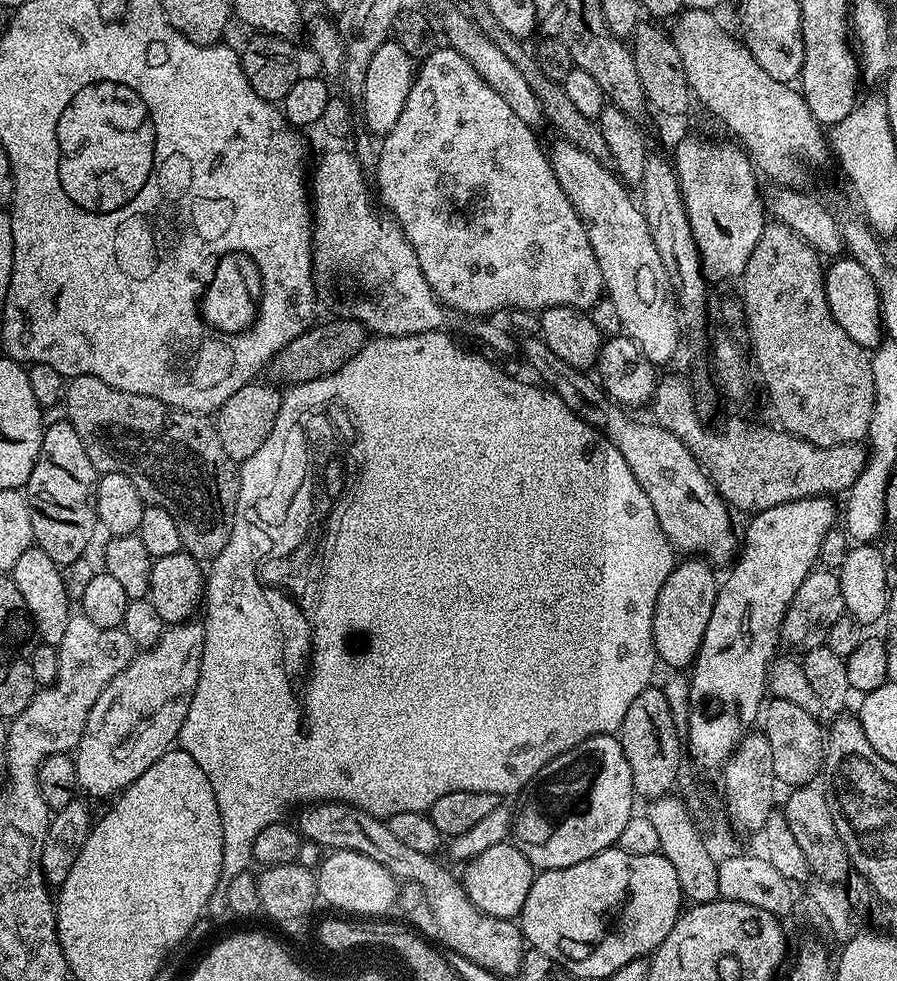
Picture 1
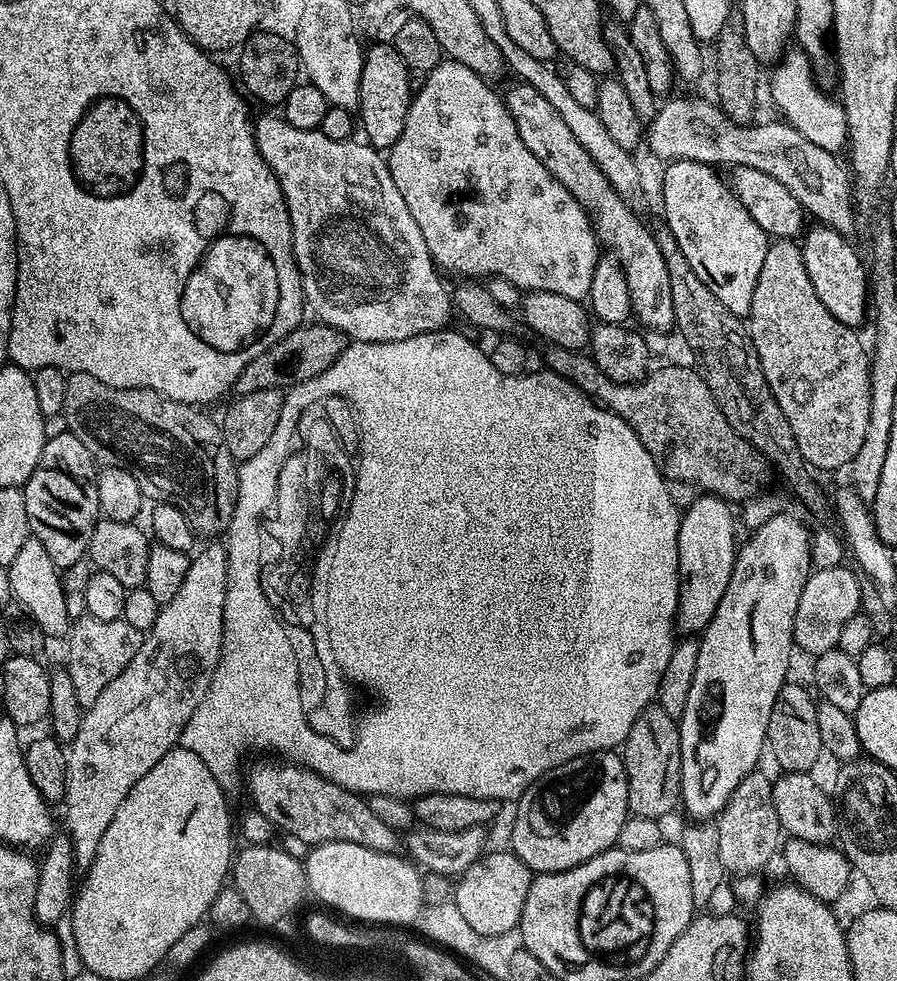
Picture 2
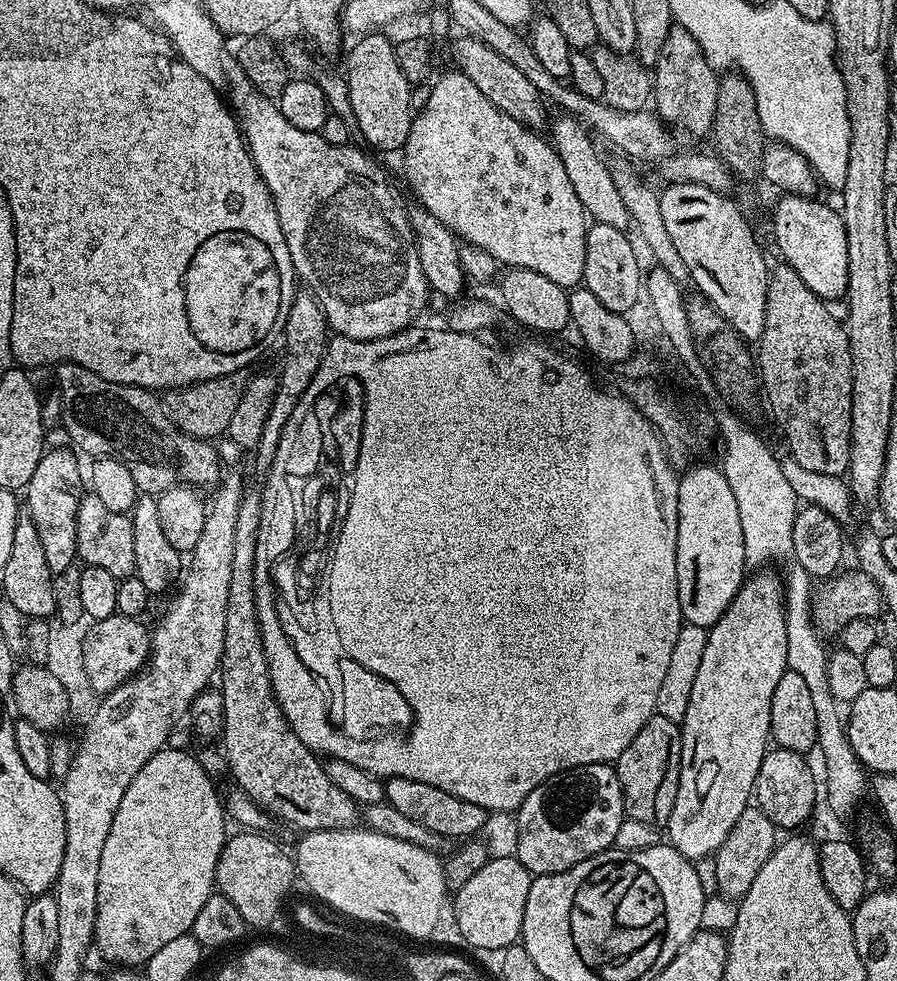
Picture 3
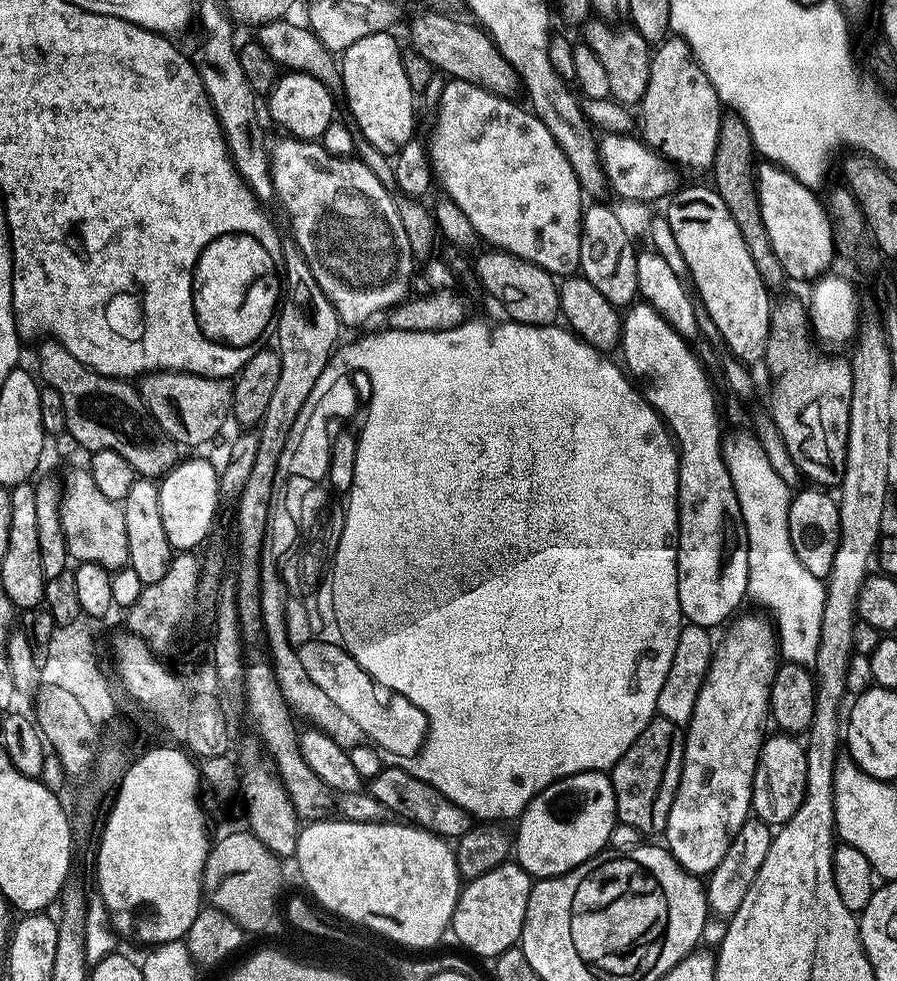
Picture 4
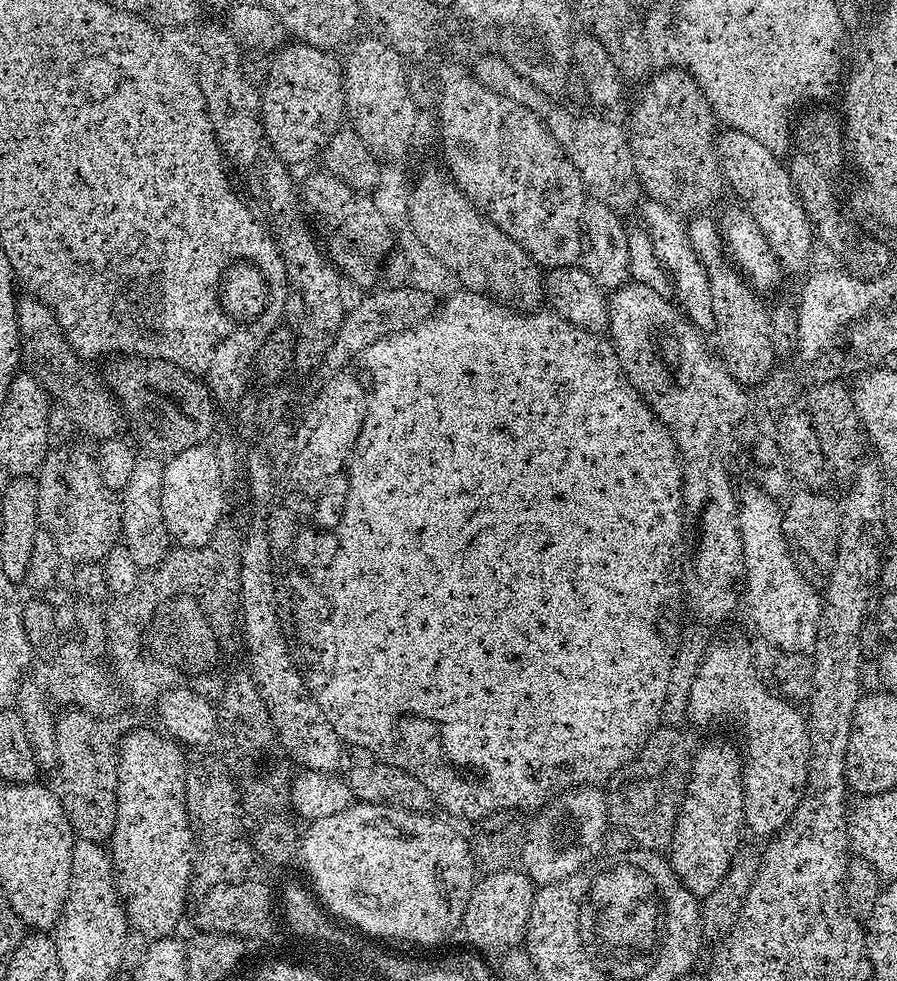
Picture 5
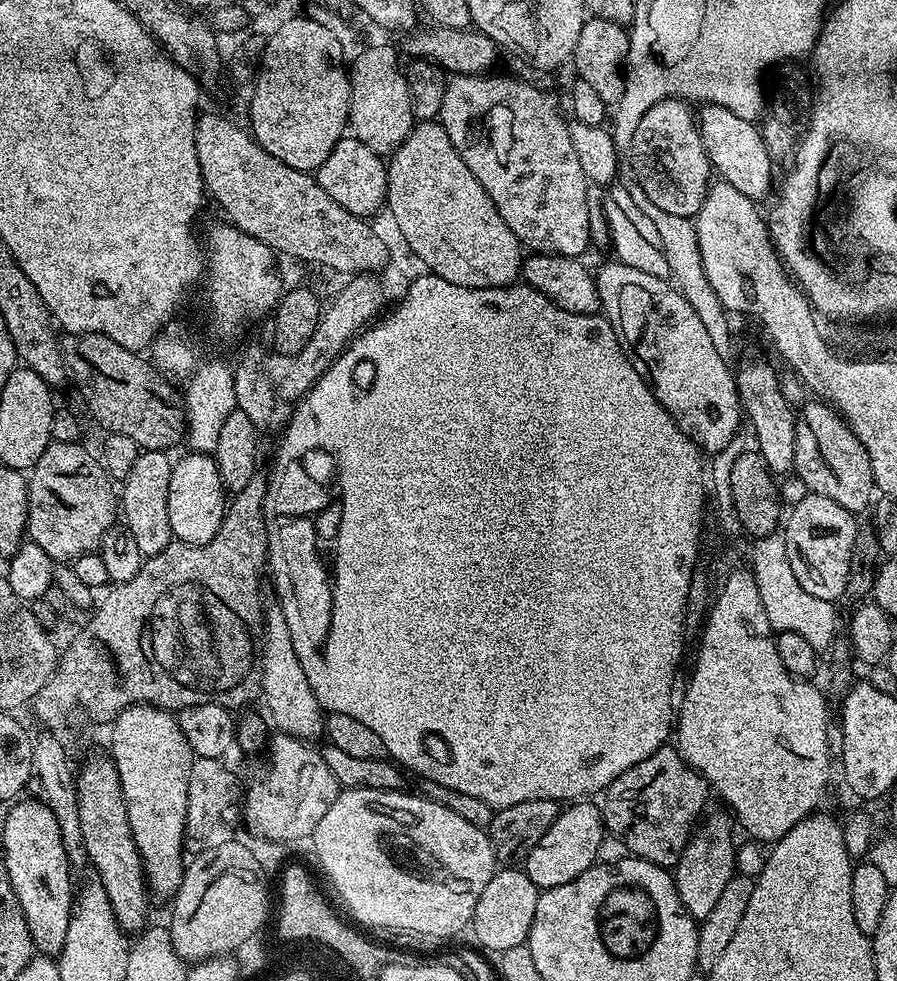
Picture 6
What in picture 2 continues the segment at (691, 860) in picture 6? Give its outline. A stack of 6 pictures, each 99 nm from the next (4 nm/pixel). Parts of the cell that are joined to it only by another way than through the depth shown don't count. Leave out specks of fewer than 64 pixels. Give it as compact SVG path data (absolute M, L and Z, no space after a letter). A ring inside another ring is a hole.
M778 514L770 518L760 528L751 533L752 540L739 545L734 570L730 574L730 583L726 585L726 594L722 594L722 602L718 602L718 610L714 610L714 618L704 628L699 637L697 666L694 669L694 678L690 685L690 692L686 699L685 712L678 720L680 726L680 749L682 750L682 782L680 783L680 804L689 812L691 819L696 822L708 822L719 817L720 812L726 806L730 794L757 767L760 755L765 755L766 741L768 739L768 727L770 726L770 710L774 710L774 702L778 698L778 690L788 680L787 668L790 666L790 658L794 649L794 614L798 614L798 598L802 598L802 590L806 586L808 577L813 571L810 558L810 528L807 528L796 516L784 516Z

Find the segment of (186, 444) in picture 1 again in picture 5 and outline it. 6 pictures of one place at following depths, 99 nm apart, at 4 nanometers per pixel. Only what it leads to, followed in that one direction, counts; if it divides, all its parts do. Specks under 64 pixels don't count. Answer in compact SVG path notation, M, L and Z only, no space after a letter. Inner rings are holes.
M24 294L16 302L16 321L20 339L20 362L23 371L31 374L55 403L66 406L77 429L97 441L110 440L125 431L126 417L115 396L99 375L87 368L85 361L70 346L58 318L35 296Z

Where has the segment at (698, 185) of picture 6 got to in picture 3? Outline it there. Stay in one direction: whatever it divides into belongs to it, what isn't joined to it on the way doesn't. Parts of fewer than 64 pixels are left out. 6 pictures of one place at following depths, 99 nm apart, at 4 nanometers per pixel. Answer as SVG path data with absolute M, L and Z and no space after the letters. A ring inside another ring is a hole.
M673 26L666 42L662 42L662 50L658 50L654 65L656 115L673 129L681 128L692 136L707 137L713 131L719 84L717 69L712 68L710 62L706 62L702 46L694 42L694 34L679 26Z

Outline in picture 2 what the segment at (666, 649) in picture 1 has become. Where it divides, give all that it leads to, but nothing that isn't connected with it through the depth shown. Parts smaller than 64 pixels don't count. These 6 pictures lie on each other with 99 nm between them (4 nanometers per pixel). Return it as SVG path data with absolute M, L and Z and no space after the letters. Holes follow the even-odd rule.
M697 496L700 497L688 509L683 509L678 530L680 597L676 626L684 634L703 633L710 618L714 618L714 610L718 610L718 602L722 602L722 594L726 594L726 585L730 583L738 551L736 524L732 521L733 505L720 496Z

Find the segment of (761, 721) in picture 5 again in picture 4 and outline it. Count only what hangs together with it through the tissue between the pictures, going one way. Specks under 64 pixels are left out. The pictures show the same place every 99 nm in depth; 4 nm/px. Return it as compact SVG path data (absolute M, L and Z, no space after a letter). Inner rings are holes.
M769 735L760 748L760 757L756 767L756 777L752 783L752 812L755 819L764 821L769 826L785 824L804 801L806 786L805 745L800 744L795 735Z

